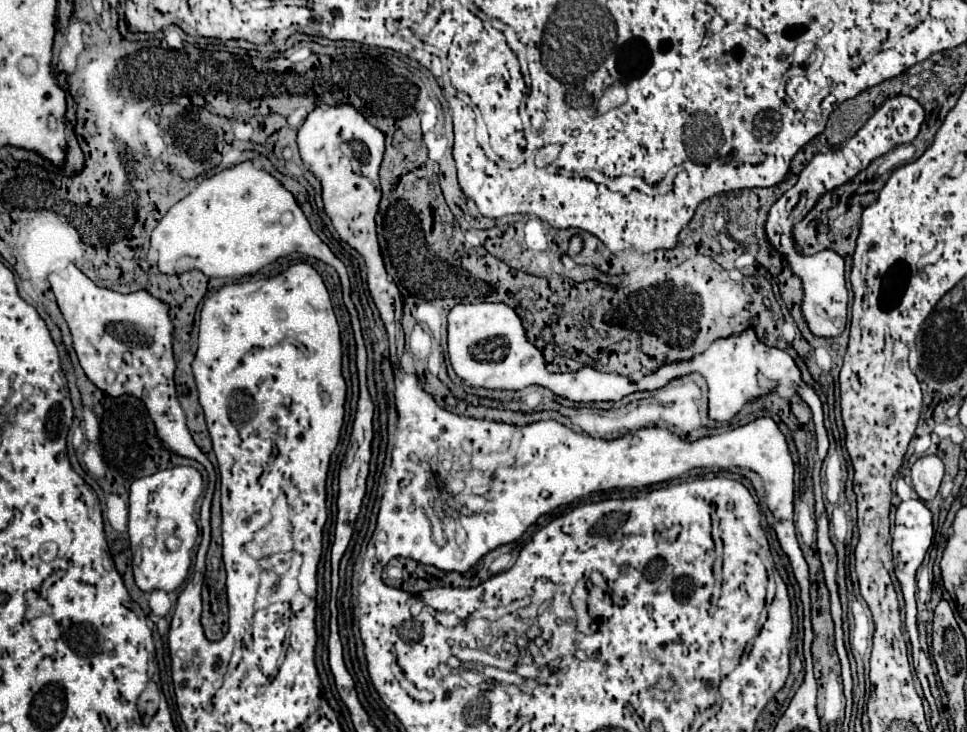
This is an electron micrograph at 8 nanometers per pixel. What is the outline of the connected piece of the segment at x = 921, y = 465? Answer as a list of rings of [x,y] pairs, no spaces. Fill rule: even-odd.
[[[921,457],[911,467],[913,487],[921,501],[929,501],[937,495],[937,489],[943,479],[943,463],[939,457]]]

